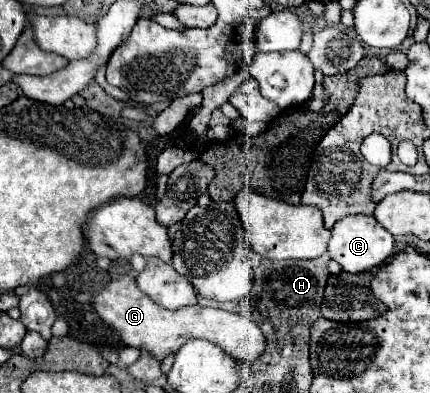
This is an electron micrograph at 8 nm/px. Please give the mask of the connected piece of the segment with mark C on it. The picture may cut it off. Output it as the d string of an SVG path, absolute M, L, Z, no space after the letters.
M357 214L357 216L347 216L337 226L331 230L331 240L329 240L329 256L341 264L345 272L363 272L371 270L375 266L381 266L391 254L393 254L393 236L373 218L367 214Z

